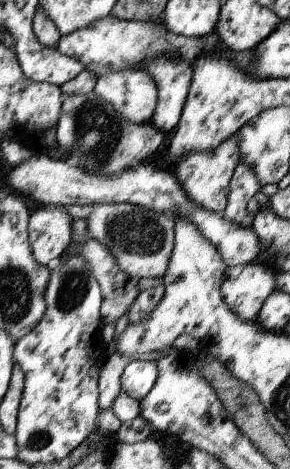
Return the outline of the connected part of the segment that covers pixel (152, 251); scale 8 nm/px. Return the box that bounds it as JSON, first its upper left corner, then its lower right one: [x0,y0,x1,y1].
[64,202,175,279]

